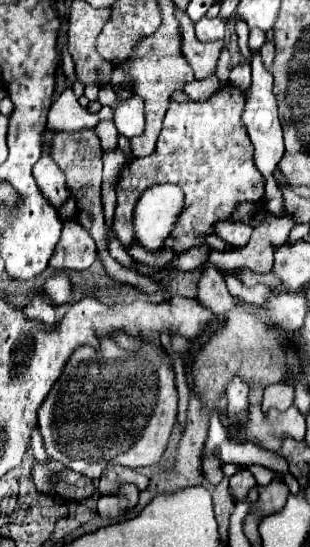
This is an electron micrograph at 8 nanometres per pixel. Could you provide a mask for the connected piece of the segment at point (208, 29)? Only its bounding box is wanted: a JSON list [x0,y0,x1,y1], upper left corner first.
[195,16,225,42]

